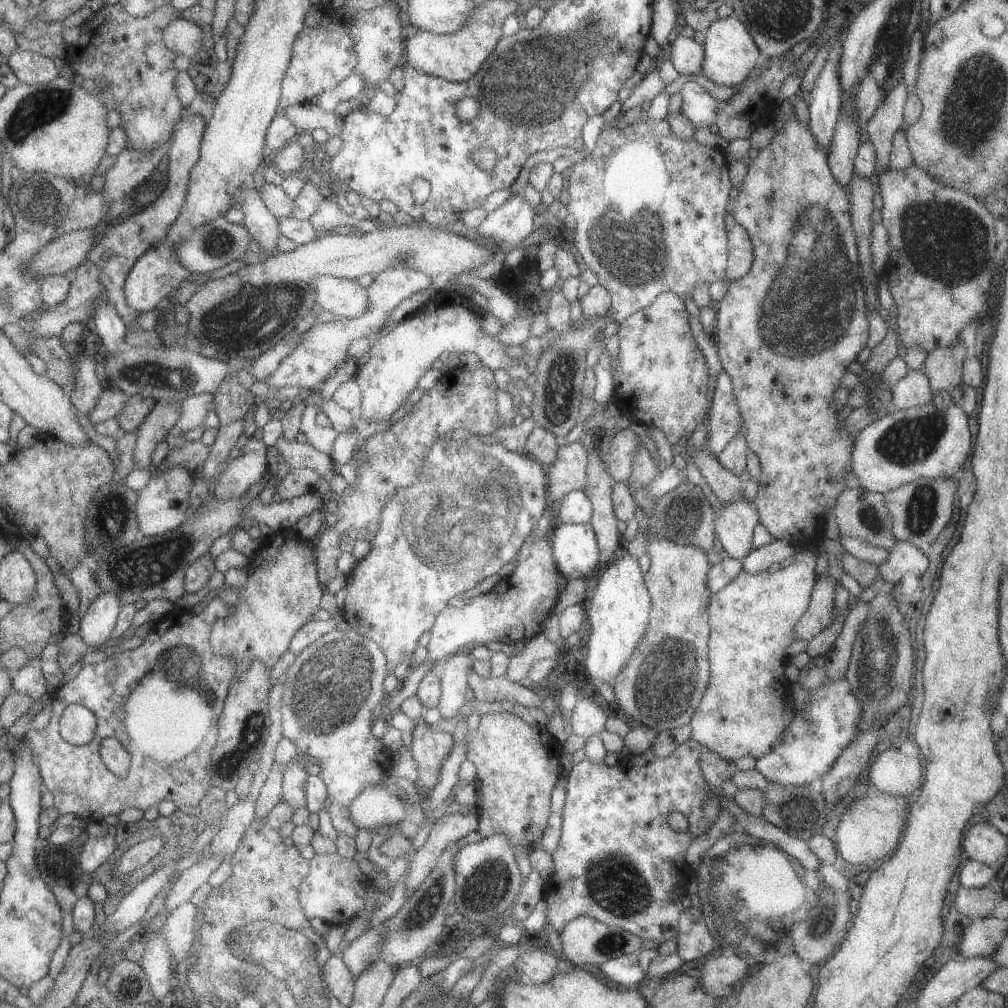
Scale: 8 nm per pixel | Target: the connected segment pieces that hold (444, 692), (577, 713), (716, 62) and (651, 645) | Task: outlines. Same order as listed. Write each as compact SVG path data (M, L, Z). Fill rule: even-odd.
M455 652L447 660L443 660L443 672L441 672L441 694L437 702L437 712L441 716L441 722L451 722L453 716L459 714L459 710L465 704L465 692L467 692L467 674L473 670L473 658L469 652Z
M579 696L579 702L575 704L575 708L569 716L573 736L585 738L585 740L599 736L601 732L605 732L605 722L607 722L605 712L599 706L595 706L589 698Z
M727 16L727 18L717 18L715 22L711 22L707 26L707 30L703 34L699 34L701 40L701 48L703 48L703 66L701 66L701 74L699 78L705 82L713 82L719 88L735 88L739 86L749 72L757 66L761 58L761 52L757 52L751 36L747 34L747 30L741 26L741 22L735 16Z
M653 536L647 540L645 556L649 558L649 570L645 572L643 582L651 600L647 626L611 688L615 710L623 710L649 730L663 732L689 726L693 712L705 694L709 654L707 602L711 596L705 586L705 574L711 566L707 552Z

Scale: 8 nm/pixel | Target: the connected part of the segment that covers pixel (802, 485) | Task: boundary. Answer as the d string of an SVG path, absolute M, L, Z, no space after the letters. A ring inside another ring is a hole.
M793 114L785 122L783 130L775 128L775 136L765 148L759 148L755 154L751 154L751 164L747 166L747 174L743 176L743 182L737 188L737 198L735 208L731 212L731 222L739 224L745 234L749 236L749 242L753 246L753 264L745 276L739 280L731 282L727 286L725 296L721 302L713 304L715 308L715 328L713 328L713 342L717 346L717 356L721 362L723 372L727 374L731 382L731 392L735 398L735 404L739 408L739 416L745 428L745 442L747 442L747 452L753 452L759 458L761 474L757 480L757 494L753 500L753 506L759 516L759 524L767 530L767 534L777 540L777 538L787 538L795 536L795 548L805 548L811 546L821 546L823 538L823 520L825 514L831 510L833 500L837 494L847 490L843 486L843 474L849 472L849 456L853 442L857 434L849 434L843 422L837 422L837 412L831 408L831 394L839 388L839 380L845 376L847 366L853 364L863 348L867 348L867 338L869 338L869 326L867 326L867 306L865 306L865 290L861 284L861 268L857 260L857 244L855 244L855 234L851 226L851 216L849 216L849 200L847 200L847 190L837 184L837 180L831 176L829 166L827 166L827 156L825 152L811 136L809 132L809 122L807 126L799 122L799 118Z

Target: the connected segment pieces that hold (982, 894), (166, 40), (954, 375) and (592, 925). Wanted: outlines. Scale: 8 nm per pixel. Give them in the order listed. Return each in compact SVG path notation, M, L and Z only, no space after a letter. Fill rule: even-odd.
M961 888L955 894L953 908L967 916L971 922L979 918L989 918L993 908L1003 900L1005 896L1001 892L995 892L991 888Z
M181 18L171 20L161 32L161 42L173 56L191 58L201 48L201 28Z
M957 340L951 346L935 346L931 352L927 352L927 358L923 362L923 372L929 382L929 390L935 394L939 390L945 390L949 394L951 388L957 384L963 384L963 362L967 348L961 340Z
M577 916L573 918L573 922L567 922L561 932L559 932L559 940L561 940L561 958L569 960L573 966L581 968L583 964L591 964L591 966L599 966L611 958L619 958L623 954L635 954L641 952L641 938L633 936L621 928L615 926L605 926L589 916Z

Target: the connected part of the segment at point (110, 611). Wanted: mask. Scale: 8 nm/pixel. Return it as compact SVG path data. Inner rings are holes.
M105 592L89 604L89 608L83 616L79 616L81 622L79 622L77 636L83 640L83 644L89 650L107 646L107 642L111 640L111 630L117 622L121 606L123 604L117 594Z

